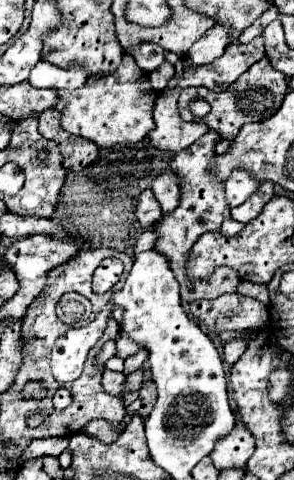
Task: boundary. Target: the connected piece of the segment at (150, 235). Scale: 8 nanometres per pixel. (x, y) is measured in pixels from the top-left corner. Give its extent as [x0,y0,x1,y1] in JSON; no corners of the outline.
[134,230,158,252]

